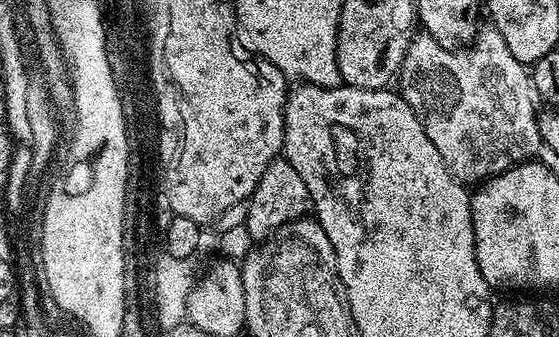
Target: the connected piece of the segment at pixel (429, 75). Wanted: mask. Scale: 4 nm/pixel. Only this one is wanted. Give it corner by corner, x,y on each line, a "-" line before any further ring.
494,26
486,27
476,31
468,54
465,50
456,51
441,46
441,42
429,35
416,35
397,77
397,91
405,98
405,102
409,102
413,114
417,114
425,134
429,134
429,142
437,146
437,154
441,154
445,166
455,175
456,180
467,186
478,185
517,164
534,161
543,146
535,108
537,100
533,95
528,65
513,58
509,46
505,46
505,38
501,38

